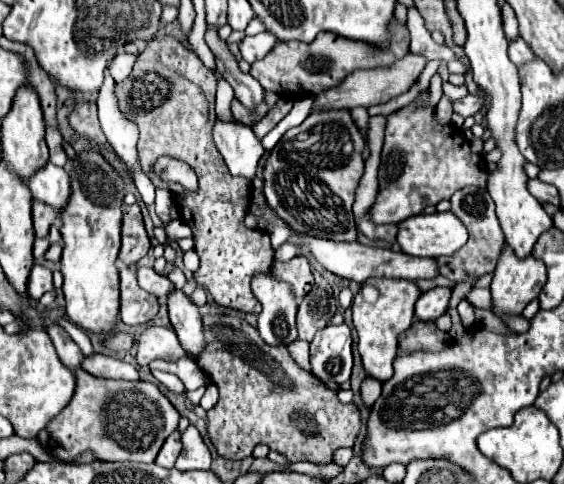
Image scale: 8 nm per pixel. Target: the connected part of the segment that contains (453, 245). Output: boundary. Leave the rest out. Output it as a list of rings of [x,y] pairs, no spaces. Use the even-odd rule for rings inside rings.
[[[452,211],[414,215],[398,223],[398,243],[414,257],[454,255],[468,241],[468,231]]]

